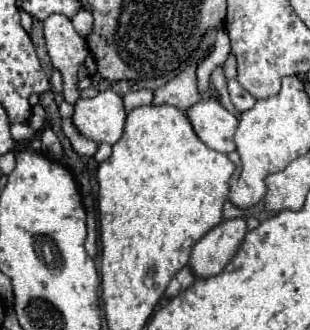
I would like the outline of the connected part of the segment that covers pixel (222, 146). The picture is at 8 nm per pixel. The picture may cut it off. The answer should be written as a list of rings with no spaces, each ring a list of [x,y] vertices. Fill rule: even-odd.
[[[206,98],[194,104],[190,110],[186,110],[194,132],[198,138],[212,150],[218,152],[234,152],[234,132],[238,126],[238,118],[228,112],[218,100]]]

